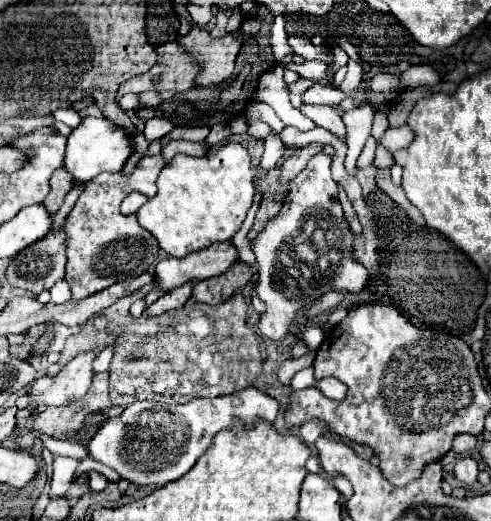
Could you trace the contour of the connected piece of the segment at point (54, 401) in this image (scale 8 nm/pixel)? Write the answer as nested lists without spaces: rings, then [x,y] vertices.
[[[96,352],[80,354],[72,362],[66,364],[62,372],[54,378],[38,378],[30,390],[30,408],[40,410],[44,406],[68,406],[70,400],[78,400],[86,396],[92,384],[92,362]]]

